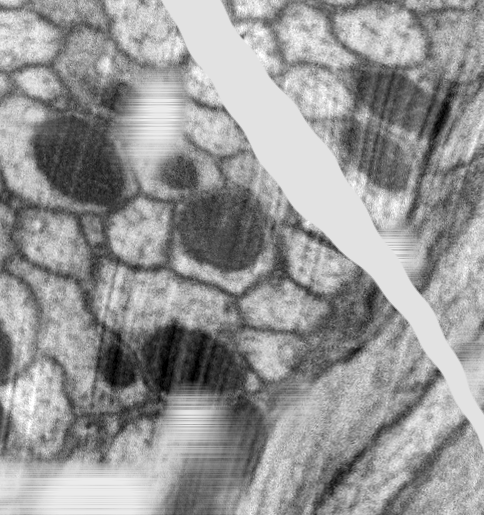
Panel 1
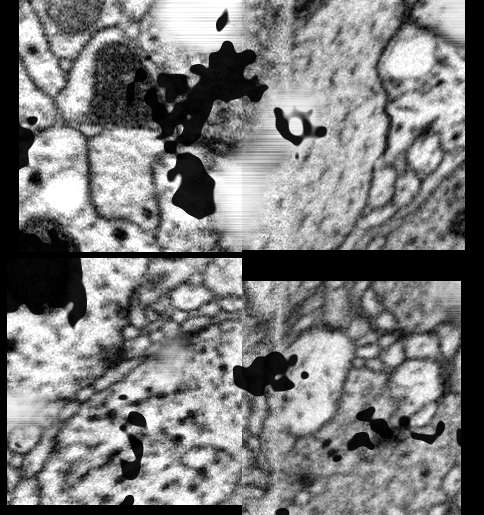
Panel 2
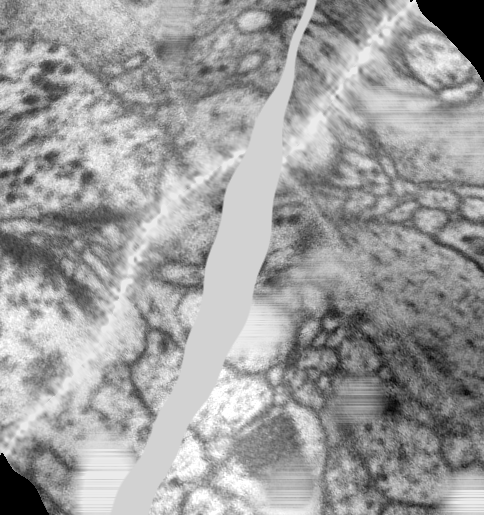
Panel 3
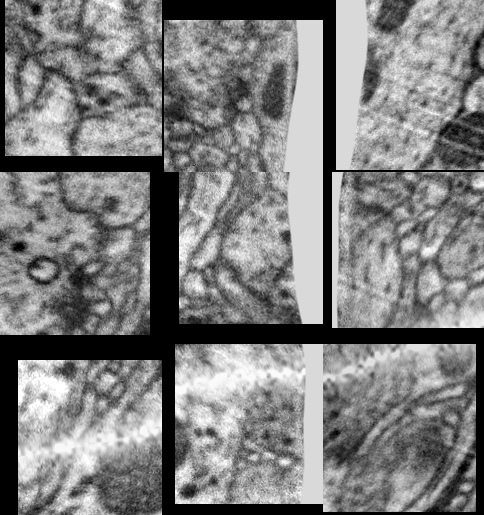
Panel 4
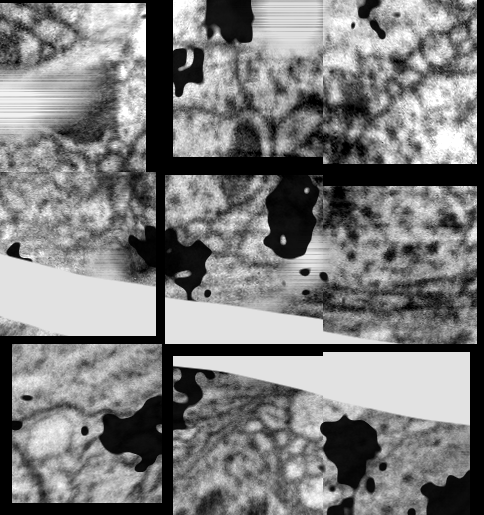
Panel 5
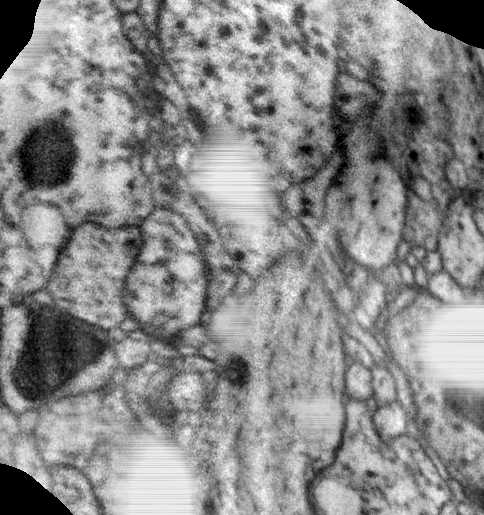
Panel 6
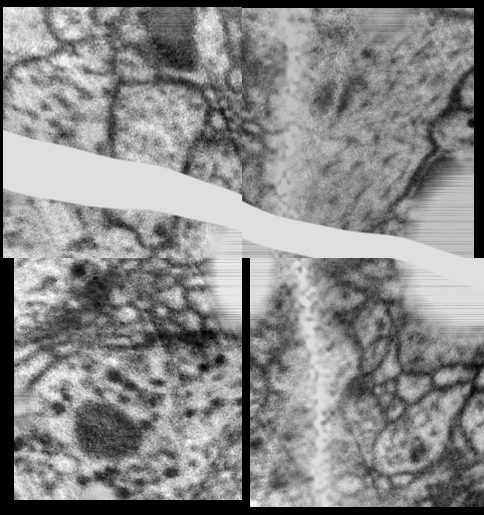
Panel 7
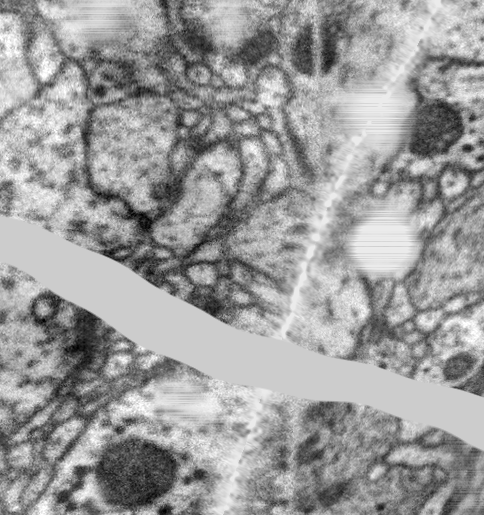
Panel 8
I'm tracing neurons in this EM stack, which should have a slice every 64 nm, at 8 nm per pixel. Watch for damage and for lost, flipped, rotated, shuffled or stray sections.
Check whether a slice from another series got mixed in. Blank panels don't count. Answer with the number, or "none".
1

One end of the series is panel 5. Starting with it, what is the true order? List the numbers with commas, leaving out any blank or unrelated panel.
5, 2, 6, 3, 7, 8, 4

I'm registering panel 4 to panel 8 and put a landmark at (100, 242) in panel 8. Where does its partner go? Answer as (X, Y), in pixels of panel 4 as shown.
(78, 257)

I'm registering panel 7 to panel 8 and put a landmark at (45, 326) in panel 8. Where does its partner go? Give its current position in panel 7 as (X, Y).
(60, 264)

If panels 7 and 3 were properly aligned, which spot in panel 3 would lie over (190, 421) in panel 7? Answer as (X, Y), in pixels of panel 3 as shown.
(82, 133)

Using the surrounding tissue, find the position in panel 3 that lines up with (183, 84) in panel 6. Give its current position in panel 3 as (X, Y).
(18, 214)

